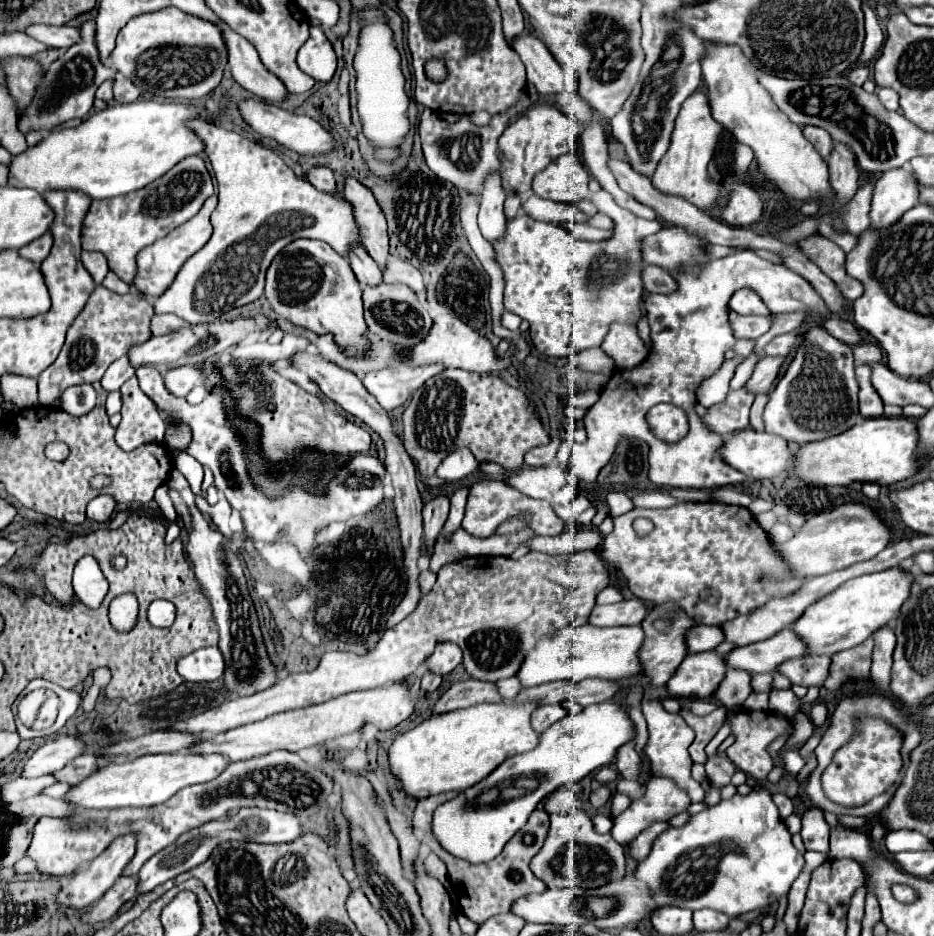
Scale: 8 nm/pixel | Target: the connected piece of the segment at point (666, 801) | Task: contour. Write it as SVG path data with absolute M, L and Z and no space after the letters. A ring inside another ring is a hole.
M651 778L646 792L619 816L613 819L611 835L621 845L628 845L637 833L655 821L669 821L691 805L683 789L677 789L669 779Z

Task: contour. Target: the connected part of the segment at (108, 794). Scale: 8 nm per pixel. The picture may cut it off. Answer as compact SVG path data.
M191 753L177 755L145 755L125 763L109 763L93 771L87 779L73 785L63 801L75 807L95 807L95 809L115 809L115 807L141 807L141 805L159 805L165 803L173 793L187 785L207 783L217 777L229 761L219 755L201 757Z

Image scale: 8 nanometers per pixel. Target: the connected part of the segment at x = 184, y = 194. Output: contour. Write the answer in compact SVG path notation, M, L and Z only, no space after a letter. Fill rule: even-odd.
M199 155L185 157L165 177L149 183L137 193L115 197L113 201L93 201L81 227L81 247L85 251L99 251L105 255L109 269L125 283L133 281L135 255L143 247L165 237L169 231L189 221L199 213L205 199L213 195L211 175Z

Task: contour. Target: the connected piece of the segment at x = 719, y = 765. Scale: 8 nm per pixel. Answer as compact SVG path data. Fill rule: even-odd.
M735 707L727 711L727 717L725 718L722 727L705 748L707 762L704 767L706 777L709 781L711 781L709 793L705 795L705 803L707 803L707 805L717 805L717 803L721 801L720 788L730 784L731 775L735 773L735 765L733 765L727 757L717 755L717 750L719 745L731 734L731 729L727 723L729 715L735 712L731 710L740 709L740 707Z

